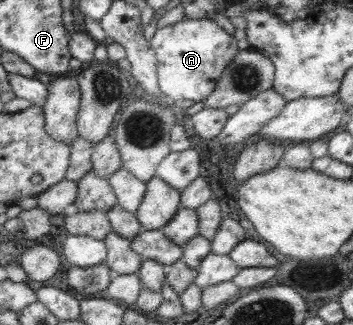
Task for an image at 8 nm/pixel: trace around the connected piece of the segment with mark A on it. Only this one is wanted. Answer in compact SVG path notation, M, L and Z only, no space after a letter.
M185 19L156 30L149 44L155 53L158 87L168 102L182 100L202 102L219 80L219 74L237 54L237 40L227 34L215 21L208 19Z

